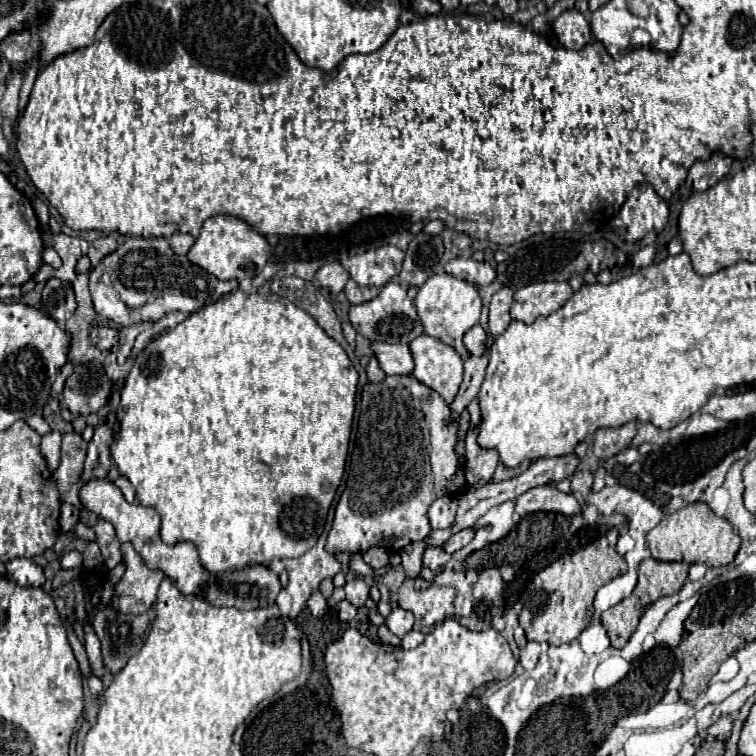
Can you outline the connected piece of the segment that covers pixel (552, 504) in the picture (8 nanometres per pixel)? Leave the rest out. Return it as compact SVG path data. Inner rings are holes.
M540 485L532 487L516 499L516 513L528 515L536 511L554 511L566 517L574 517L582 511L582 505L572 493L562 493L556 485Z

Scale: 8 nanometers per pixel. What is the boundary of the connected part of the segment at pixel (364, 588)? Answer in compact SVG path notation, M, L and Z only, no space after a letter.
M350 577L348 583L346 583L346 587L344 587L344 591L346 591L346 599L354 607L364 607L364 603L368 599L370 587L366 585L366 581L362 577Z

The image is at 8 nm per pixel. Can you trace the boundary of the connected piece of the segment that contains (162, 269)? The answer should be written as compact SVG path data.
M130 237L90 271L90 295L96 313L118 325L158 321L172 311L192 313L204 305L220 301L224 295L232 291L234 291L234 281L218 281L214 275L192 265L184 255L176 255L164 237L150 237L150 239Z

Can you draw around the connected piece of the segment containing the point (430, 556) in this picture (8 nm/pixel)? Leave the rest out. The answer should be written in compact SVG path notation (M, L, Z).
M434 547L434 549L428 549L428 551L424 553L422 565L424 565L424 567L430 567L430 569L438 569L438 567L442 567L450 557L452 557L452 555L446 553L444 549Z

